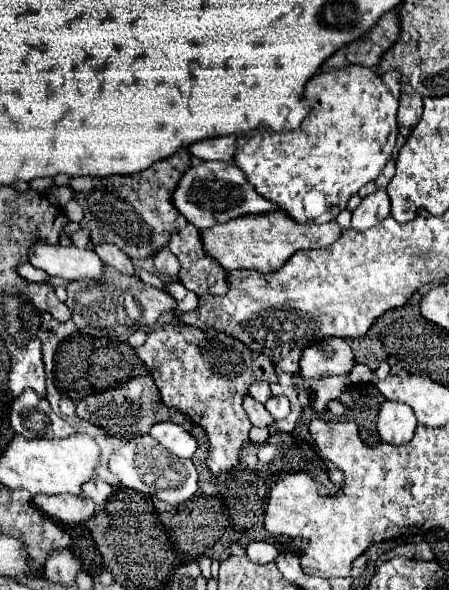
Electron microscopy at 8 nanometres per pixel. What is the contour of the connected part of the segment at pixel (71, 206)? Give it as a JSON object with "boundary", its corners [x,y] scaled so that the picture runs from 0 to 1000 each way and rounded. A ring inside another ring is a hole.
{"boundary":[[[156,339],[156,342],[143,349],[143,363],[147,363],[151,373],[160,373],[160,376],[178,376],[178,373],[183,373],[183,353],[174,349],[169,339]]]}

